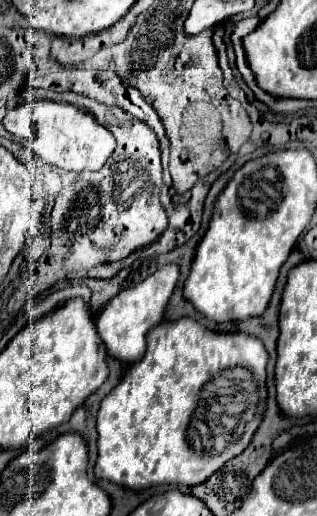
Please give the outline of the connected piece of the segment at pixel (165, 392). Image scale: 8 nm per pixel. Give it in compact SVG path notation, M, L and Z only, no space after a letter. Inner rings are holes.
M189 317L171 323L163 321L153 327L147 333L145 357L131 365L121 383L101 401L97 413L99 457L95 475L133 491L171 483L195 487L209 479L223 463L245 451L263 419L267 359L263 343L247 333L213 333ZM217 441L221 445L229 441L229 451L219 451Z

